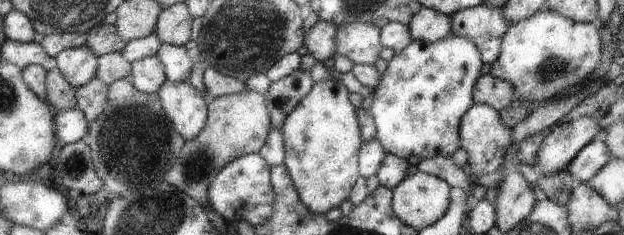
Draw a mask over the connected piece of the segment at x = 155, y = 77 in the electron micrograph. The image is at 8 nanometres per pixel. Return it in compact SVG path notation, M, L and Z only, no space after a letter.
M158 56L140 59L131 63L129 80L142 93L157 93L165 84L168 75Z

